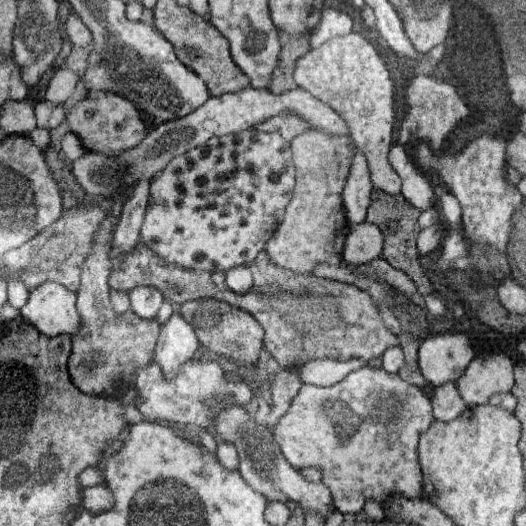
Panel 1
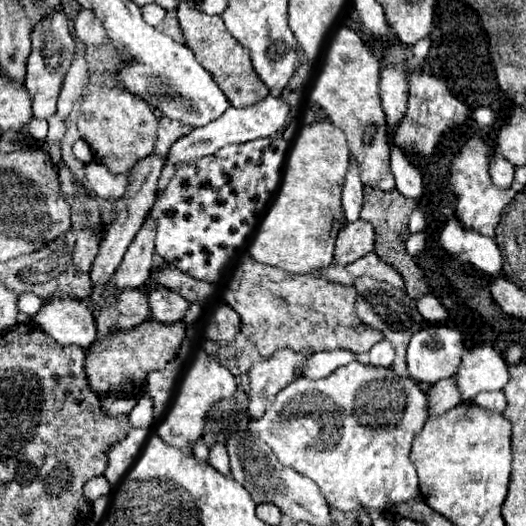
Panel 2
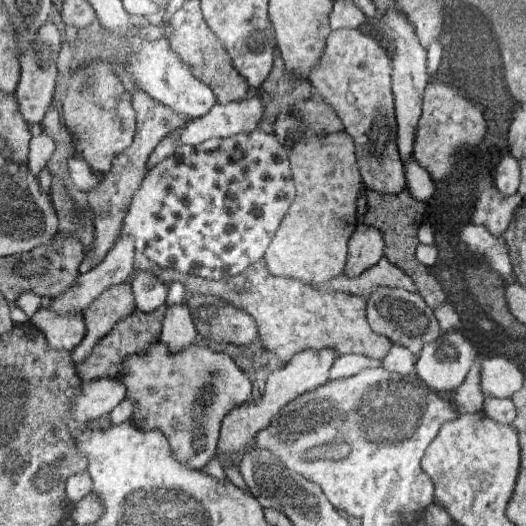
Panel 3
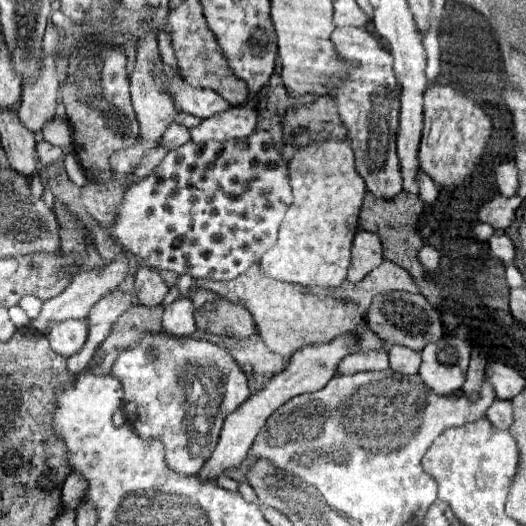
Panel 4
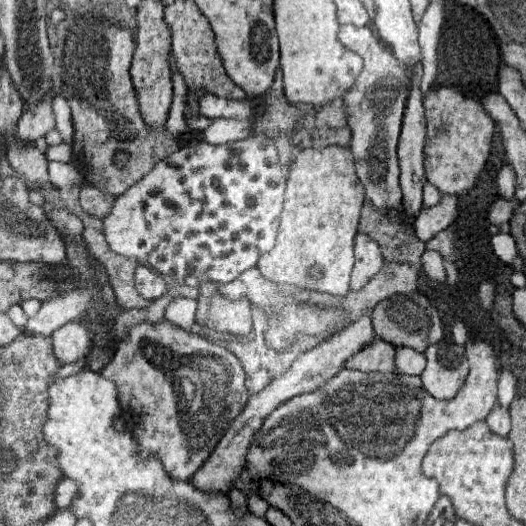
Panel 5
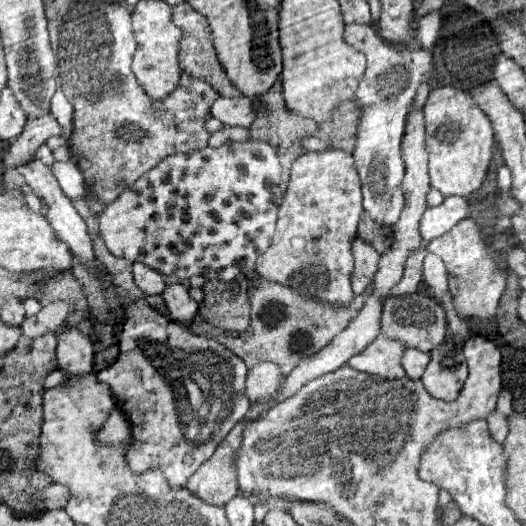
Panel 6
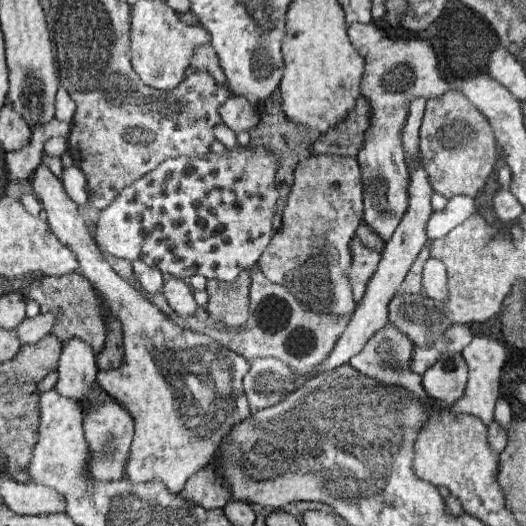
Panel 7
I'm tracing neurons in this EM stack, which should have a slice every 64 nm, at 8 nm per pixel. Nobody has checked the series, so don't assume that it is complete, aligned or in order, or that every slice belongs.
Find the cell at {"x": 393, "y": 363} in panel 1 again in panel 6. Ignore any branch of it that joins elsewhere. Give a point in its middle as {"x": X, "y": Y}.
{"x": 415, "y": 362}

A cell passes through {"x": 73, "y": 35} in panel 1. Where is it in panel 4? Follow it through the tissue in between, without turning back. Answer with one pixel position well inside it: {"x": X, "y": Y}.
{"x": 75, "y": 3}

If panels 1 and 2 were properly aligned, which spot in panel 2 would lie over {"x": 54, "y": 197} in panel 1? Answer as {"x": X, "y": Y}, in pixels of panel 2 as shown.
{"x": 65, "y": 202}

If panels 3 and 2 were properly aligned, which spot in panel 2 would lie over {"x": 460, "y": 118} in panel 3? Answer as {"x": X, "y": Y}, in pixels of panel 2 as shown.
{"x": 450, "y": 113}

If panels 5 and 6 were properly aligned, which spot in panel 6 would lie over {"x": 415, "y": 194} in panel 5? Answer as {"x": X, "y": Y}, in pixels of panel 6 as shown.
{"x": 415, "y": 194}

